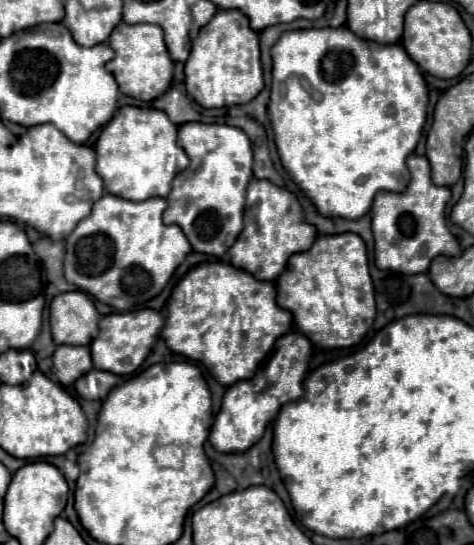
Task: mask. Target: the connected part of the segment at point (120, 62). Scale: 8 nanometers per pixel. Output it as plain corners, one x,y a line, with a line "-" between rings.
122,22
112,30
108,44
116,52
112,62
108,62
108,70
112,70
120,92
126,96
132,96
142,102
152,102
158,98
164,90
168,90
172,82
172,72
174,72
174,62
166,50
162,28
156,24
126,24

